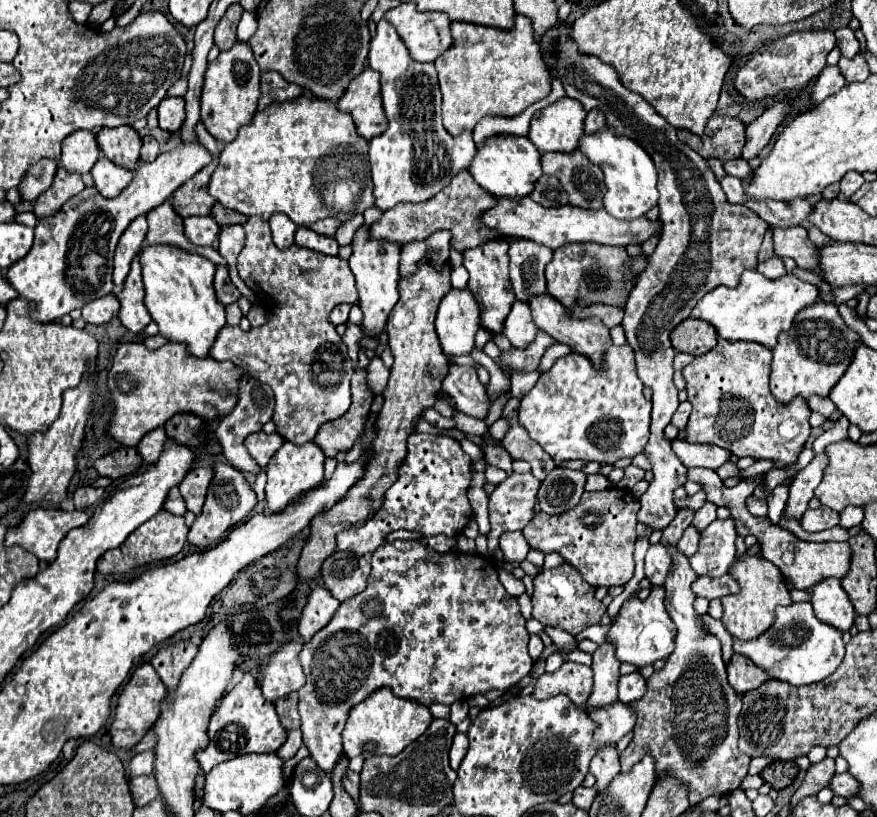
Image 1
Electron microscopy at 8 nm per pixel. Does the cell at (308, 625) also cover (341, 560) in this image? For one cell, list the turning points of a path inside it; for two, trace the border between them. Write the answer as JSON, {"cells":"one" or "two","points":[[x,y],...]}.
{"cells":"two","points":[[321,583],[324,587],[328,588],[328,591],[333,595],[333,598],[336,598],[340,602]]}

